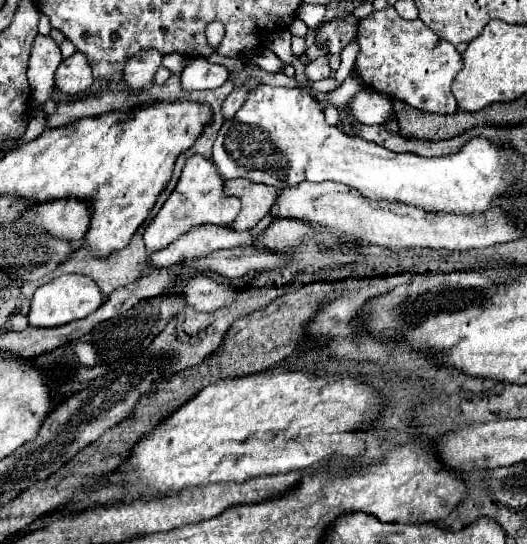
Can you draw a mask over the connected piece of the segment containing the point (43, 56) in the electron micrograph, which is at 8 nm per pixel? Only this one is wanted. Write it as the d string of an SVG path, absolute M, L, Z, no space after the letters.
M37 36L31 48L31 56L29 56L29 70L27 70L27 78L29 78L29 86L33 92L33 98L37 100L36 109L43 111L43 102L51 98L51 92L55 88L53 84L53 76L57 66L61 64L61 52L59 46L53 42L53 38L49 36Z

